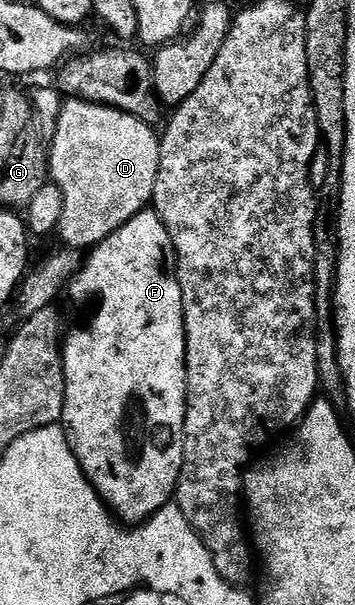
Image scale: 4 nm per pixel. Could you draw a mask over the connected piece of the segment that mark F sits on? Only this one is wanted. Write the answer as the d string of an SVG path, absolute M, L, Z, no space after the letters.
M145 210L137 213L136 216L130 218L117 232L110 234L99 245L92 248L87 253L86 259L83 261L80 273L72 279L70 285L70 293L76 300L100 300L100 305L96 308L96 313L92 316L92 321L89 322L88 328L76 328L67 333L66 339L62 344L62 351L64 353L64 381L66 382L66 398L64 399L64 419L62 421L63 427L66 429L68 437L68 444L72 448L73 454L78 458L78 462L82 466L82 470L86 474L86 478L92 483L93 490L100 495L101 500L108 505L113 516L117 520L123 522L128 526L139 526L152 517L155 512L161 512L164 507L175 497L176 486L180 482L180 471L184 465L184 419L188 413L188 338L186 330L184 329L184 295L182 294L182 286L180 285L180 278L178 275L178 261L176 253L172 247L172 238L168 233L168 227L162 222L162 218L156 213L155 210Z

